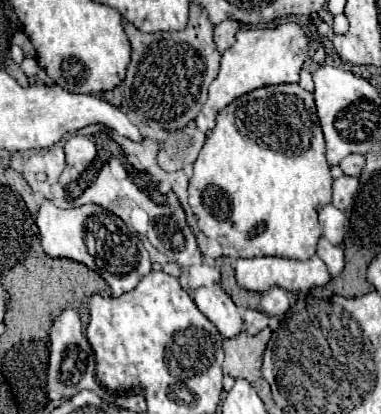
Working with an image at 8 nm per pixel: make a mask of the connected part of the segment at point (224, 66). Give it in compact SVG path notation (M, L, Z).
M297 23L277 25L273 29L259 29L259 27L243 27L235 35L235 45L229 47L221 57L221 71L217 79L209 87L209 99L196 118L200 131L207 133L213 129L217 113L225 109L233 99L265 85L279 85L279 83L299 83L299 71L305 59L309 57L311 41L305 35L305 29Z

